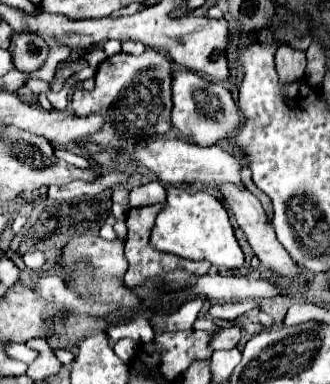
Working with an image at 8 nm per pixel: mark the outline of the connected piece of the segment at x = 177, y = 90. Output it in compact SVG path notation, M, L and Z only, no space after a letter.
M174 69L172 83L172 123L174 127L190 141L196 141L202 147L212 147L224 139L228 139L240 127L240 113L234 103L232 93L220 83L210 83L186 69Z

